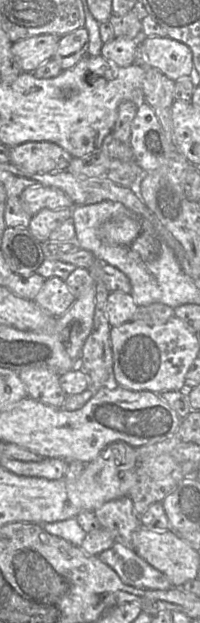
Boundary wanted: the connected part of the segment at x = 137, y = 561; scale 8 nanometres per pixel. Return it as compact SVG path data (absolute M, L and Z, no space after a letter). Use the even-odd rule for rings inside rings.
M119 539L98 557L118 574L124 584L153 590L167 590L174 587L162 572Z

